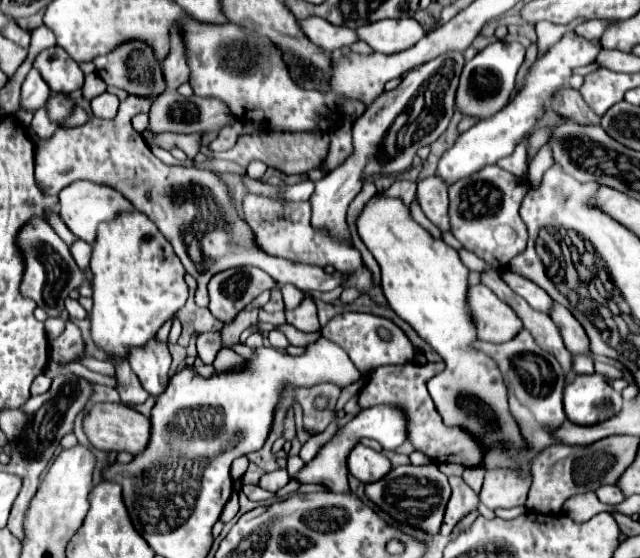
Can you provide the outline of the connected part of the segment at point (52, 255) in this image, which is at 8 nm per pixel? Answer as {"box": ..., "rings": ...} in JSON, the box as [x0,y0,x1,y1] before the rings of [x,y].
{"box":[16,219,92,317],"rings":[[[30,219],[20,229],[16,243],[20,243],[20,251],[24,251],[24,279],[20,283],[20,293],[42,307],[48,317],[58,317],[64,311],[64,299],[68,293],[78,289],[82,283],[92,281],[90,269],[84,273],[76,265],[68,245],[62,239],[54,239],[54,229],[44,219]]]}

